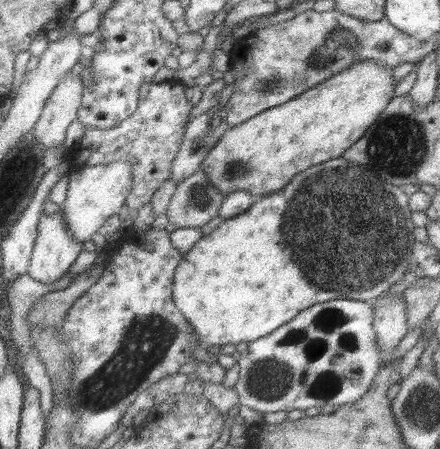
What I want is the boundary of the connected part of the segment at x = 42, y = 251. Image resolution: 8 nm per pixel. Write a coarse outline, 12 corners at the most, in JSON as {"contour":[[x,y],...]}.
{"contour":[[65,206],[43,211],[29,274],[43,284],[69,272],[83,244]]}

